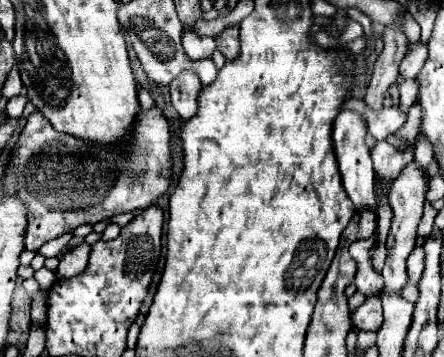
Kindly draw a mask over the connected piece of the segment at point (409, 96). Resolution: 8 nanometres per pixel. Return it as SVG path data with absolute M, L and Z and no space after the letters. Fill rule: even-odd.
M399 75L397 86L400 93L400 106L403 112L409 112L410 107L418 98L419 82L417 80L402 79Z

